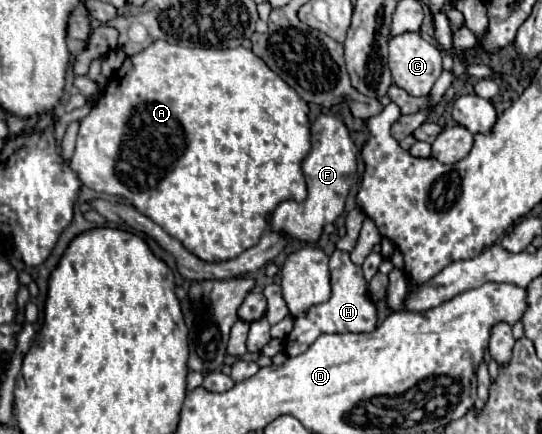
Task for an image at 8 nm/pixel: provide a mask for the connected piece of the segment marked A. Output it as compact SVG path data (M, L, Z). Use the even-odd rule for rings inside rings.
M153 41L145 51L127 57L117 73L111 75L103 95L97 105L81 119L77 133L75 153L71 157L71 169L77 173L79 181L97 193L117 195L133 203L143 215L161 225L173 239L179 239L193 255L203 261L229 261L239 257L245 249L259 243L259 237L267 229L269 217L281 201L305 201L307 187L301 173L301 161L309 153L309 107L277 73L271 73L263 59L259 59L251 49L199 49L199 47L179 47L167 41Z

